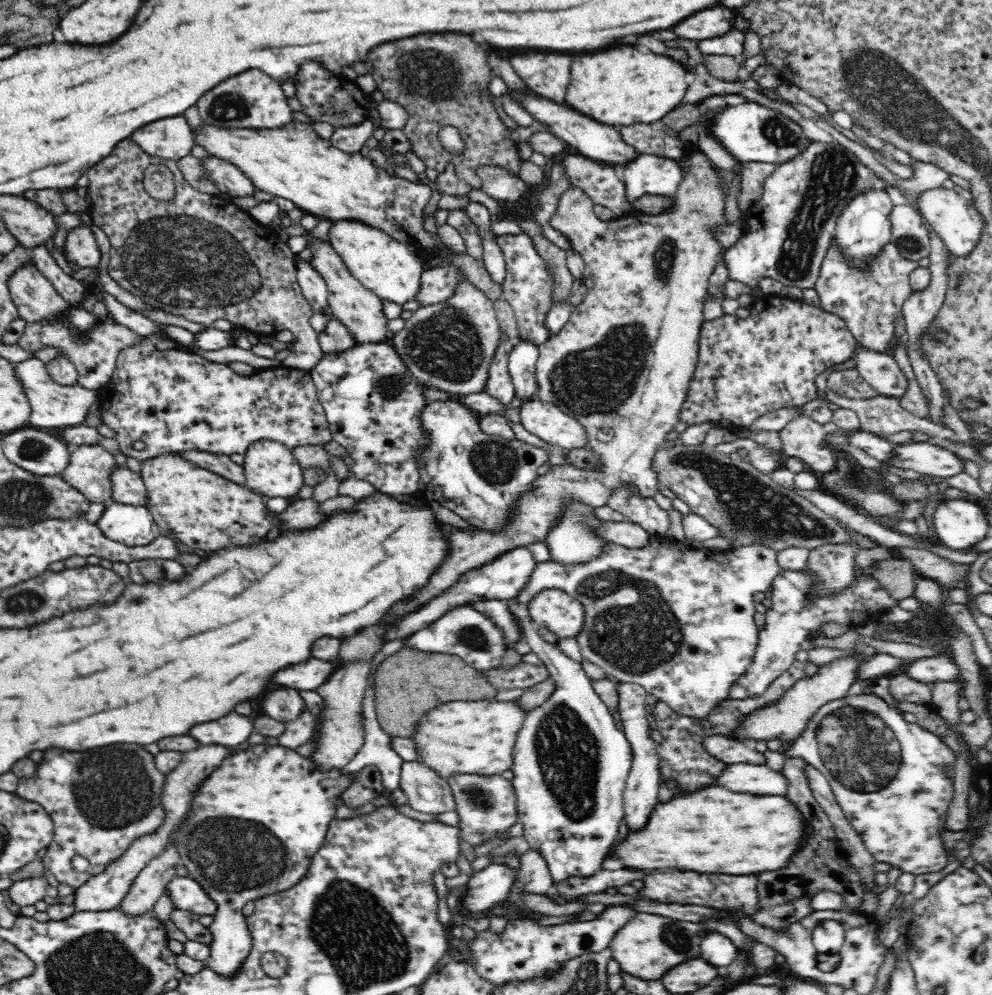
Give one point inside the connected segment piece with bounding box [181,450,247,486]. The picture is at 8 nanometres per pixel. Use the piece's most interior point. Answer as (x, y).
(223, 465)

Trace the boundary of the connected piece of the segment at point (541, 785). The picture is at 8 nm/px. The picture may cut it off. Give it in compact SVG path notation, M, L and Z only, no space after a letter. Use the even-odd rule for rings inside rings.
M518 597L503 601L519 626L521 638L547 668L555 688L548 700L525 714L516 735L510 770L516 797L517 822L522 824L522 837L526 844L546 861L554 882L573 876L590 876L602 869L600 864L616 842L618 822L625 814L624 789L633 762L631 746L623 731L616 729L608 707L592 688L591 678L584 673L581 664L566 656L557 643L542 638L537 631L538 626L529 615L527 605L520 603Z

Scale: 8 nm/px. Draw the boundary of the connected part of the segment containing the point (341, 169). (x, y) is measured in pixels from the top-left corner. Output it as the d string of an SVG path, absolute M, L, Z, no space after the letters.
M292 119L280 128L236 128L214 126L212 124L200 123L193 129L193 141L196 146L206 150L206 154L218 159L225 160L236 166L254 187L262 192L267 192L278 198L290 200L304 213L311 213L318 217L316 226L310 231L314 237L320 240L328 241L328 231L331 227L329 220L326 218L356 218L368 224L374 224L382 228L384 232L390 232L390 236L403 243L406 240L413 240L418 248L433 248L441 256L441 252L435 248L436 245L446 243L452 252L445 255L466 254L464 237L448 222L441 227L436 228L436 236L426 233L422 228L422 210L430 196L432 189L425 184L425 177L420 178L419 173L415 173L411 168L395 169L399 178L390 178L385 170L379 170L372 165L370 158L358 154L346 154L339 148L336 148L331 141L322 139L314 131L311 123L295 121Z

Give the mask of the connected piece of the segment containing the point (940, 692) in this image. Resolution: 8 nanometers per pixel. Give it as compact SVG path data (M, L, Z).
M957 682L932 683L932 706L946 722L955 723L959 720L961 710L958 702L962 695L962 687Z

